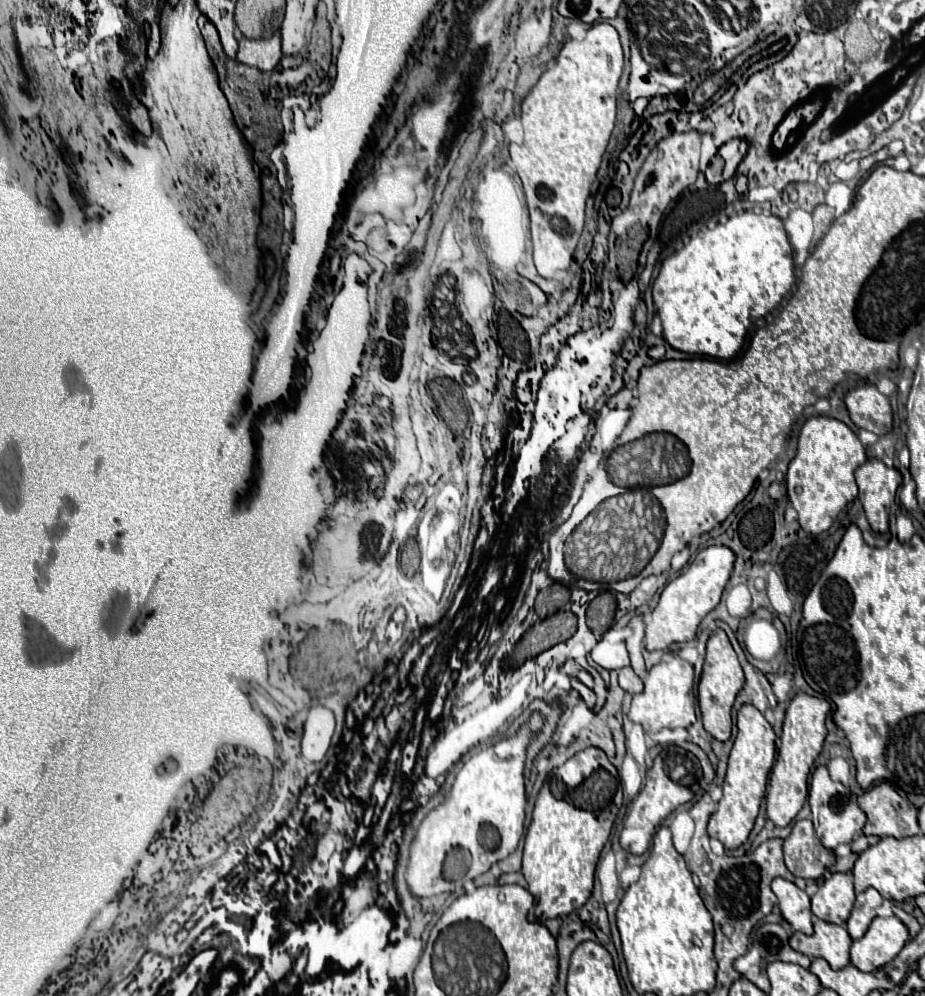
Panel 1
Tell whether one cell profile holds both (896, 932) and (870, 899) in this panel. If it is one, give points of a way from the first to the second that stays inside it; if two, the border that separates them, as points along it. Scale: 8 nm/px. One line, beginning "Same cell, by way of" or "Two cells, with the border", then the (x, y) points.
Two cells, with the border (853, 940), (858, 940), (859, 938), (862, 938), (865, 935), (865, 932), (867, 932), (867, 930), (869, 929), (871, 922), (876, 917), (878, 917)

